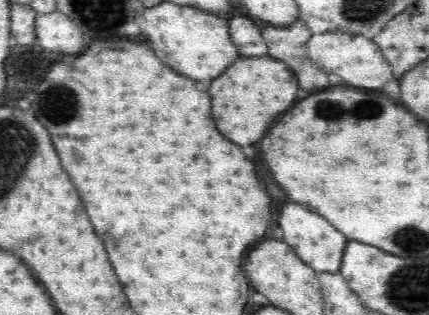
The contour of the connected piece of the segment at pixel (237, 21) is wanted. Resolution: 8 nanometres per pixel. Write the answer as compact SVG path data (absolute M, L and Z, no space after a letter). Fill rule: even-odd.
M235 16L228 20L229 34L241 57L260 57L268 54L261 31L249 18Z

